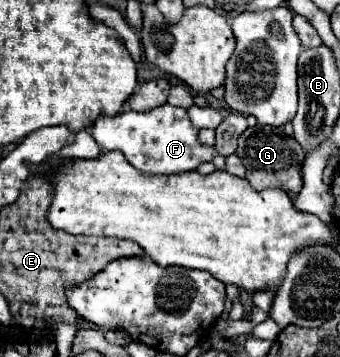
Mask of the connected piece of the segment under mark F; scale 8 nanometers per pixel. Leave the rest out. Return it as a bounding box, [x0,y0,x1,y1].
[92,104,216,174]

